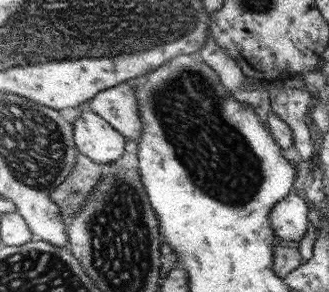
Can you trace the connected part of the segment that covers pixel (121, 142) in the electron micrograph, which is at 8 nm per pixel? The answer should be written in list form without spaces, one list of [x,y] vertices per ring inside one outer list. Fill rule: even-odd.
[[[91,110],[82,113],[74,124],[81,154],[86,154],[103,164],[123,158],[127,148],[127,138],[104,116]]]

